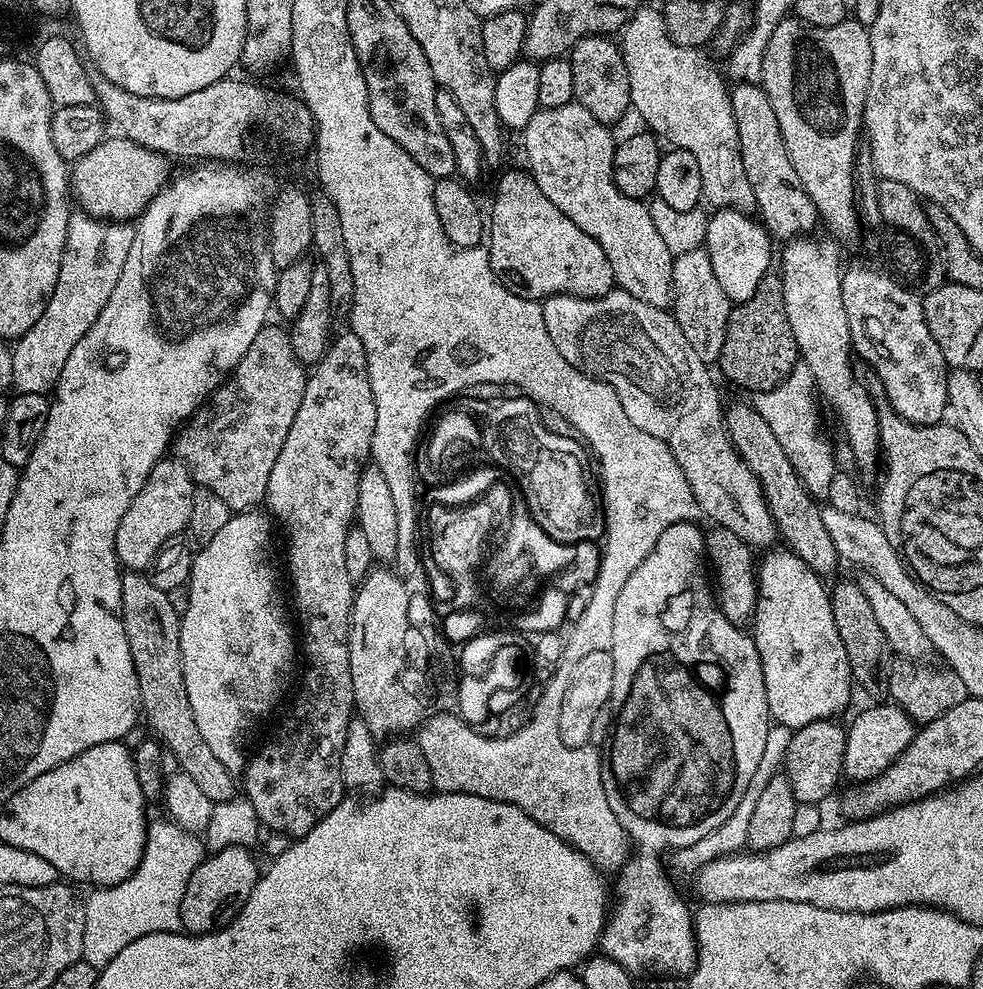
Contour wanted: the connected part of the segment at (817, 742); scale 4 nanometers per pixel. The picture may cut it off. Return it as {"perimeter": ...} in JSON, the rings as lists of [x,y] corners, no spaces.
{"perimeter":[[[835,719],[819,720],[793,731],[782,772],[788,777],[790,790],[794,790],[797,805],[816,804],[826,799],[844,776],[846,728],[843,723],[836,723],[840,722]]]}

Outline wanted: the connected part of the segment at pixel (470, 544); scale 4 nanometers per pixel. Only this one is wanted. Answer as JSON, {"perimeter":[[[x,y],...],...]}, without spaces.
{"perimeter":[[[432,512],[426,517],[429,524],[430,550],[428,556],[434,564],[449,578],[453,587],[452,598],[447,602],[435,603],[441,615],[455,610],[475,609],[482,592],[482,578],[478,576],[478,566],[483,563],[484,542],[496,520],[495,513],[489,512]]]}

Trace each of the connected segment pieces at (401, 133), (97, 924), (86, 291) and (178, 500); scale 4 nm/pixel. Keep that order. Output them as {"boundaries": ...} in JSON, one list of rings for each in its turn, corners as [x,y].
{"boundaries":[[[[352,10],[348,14],[348,33],[362,74],[366,78],[370,118],[374,118],[374,126],[378,126],[378,130],[382,130],[386,138],[394,138],[394,142],[398,142],[398,146],[402,146],[402,150],[406,150],[406,154],[410,154],[410,158],[414,158],[414,162],[418,162],[418,166],[426,170],[426,174],[436,178],[451,177],[456,172],[456,163],[454,150],[450,150],[450,138],[446,138],[438,118],[436,109],[438,85],[430,70],[430,62],[426,62],[426,54],[422,54],[422,46],[418,46],[406,22],[402,22],[400,15],[391,10],[385,12]]],[[[167,818],[152,820],[148,826],[148,841],[144,843],[142,862],[126,878],[108,888],[91,889],[84,905],[83,960],[96,969],[108,965],[134,938],[155,932],[178,932],[182,894],[190,874],[204,861],[206,845],[199,835],[182,830]]],[[[79,210],[69,215],[66,246],[54,294],[50,294],[42,318],[11,345],[12,388],[17,393],[48,396],[55,389],[66,358],[70,358],[74,346],[82,342],[98,314],[102,314],[110,294],[114,294],[118,274],[122,274],[122,266],[126,266],[126,254],[130,254],[130,242],[134,242],[135,233],[135,227],[128,222],[97,220]]],[[[165,458],[156,463],[154,470],[150,470],[150,478],[142,482],[142,490],[134,494],[134,502],[130,502],[126,514],[122,514],[122,522],[118,522],[116,559],[120,561],[121,569],[130,572],[151,569],[161,546],[167,540],[177,539],[187,529],[197,487],[190,470],[182,461]]]]}

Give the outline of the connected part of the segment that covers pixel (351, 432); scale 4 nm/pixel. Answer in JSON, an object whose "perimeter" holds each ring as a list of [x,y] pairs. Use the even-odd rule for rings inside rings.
{"perimeter":[[[344,330],[344,333],[337,340],[335,337],[329,343],[328,349],[324,351],[324,356],[311,369],[306,382],[306,390],[302,394],[302,406],[298,406],[298,414],[294,414],[294,423],[290,426],[290,434],[286,434],[286,442],[282,442],[282,450],[278,453],[278,462],[274,462],[274,470],[270,470],[270,482],[266,486],[266,494],[263,499],[263,503],[268,504],[269,509],[267,508],[267,511],[270,513],[271,519],[279,527],[280,524],[284,527],[284,536],[288,539],[288,576],[292,579],[292,600],[296,603],[296,616],[300,619],[298,632],[299,635],[300,632],[304,635],[302,656],[308,659],[308,673],[304,676],[304,693],[297,698],[296,705],[292,708],[292,720],[296,724],[278,725],[276,733],[253,756],[251,753],[242,773],[242,792],[250,802],[250,806],[254,806],[260,823],[265,829],[272,832],[285,832],[289,838],[299,838],[306,835],[310,830],[314,830],[314,826],[318,826],[318,822],[322,822],[322,818],[326,818],[326,814],[330,814],[330,810],[334,810],[334,806],[338,806],[346,796],[344,779],[342,778],[342,748],[346,746],[346,732],[354,718],[354,705],[356,703],[354,686],[350,682],[350,650],[348,649],[348,627],[352,621],[354,585],[350,574],[346,574],[346,534],[354,526],[356,518],[360,474],[364,471],[372,455],[375,417],[374,394],[370,390],[366,349],[362,347],[362,338],[358,338],[358,334],[354,334],[351,330]]]}

